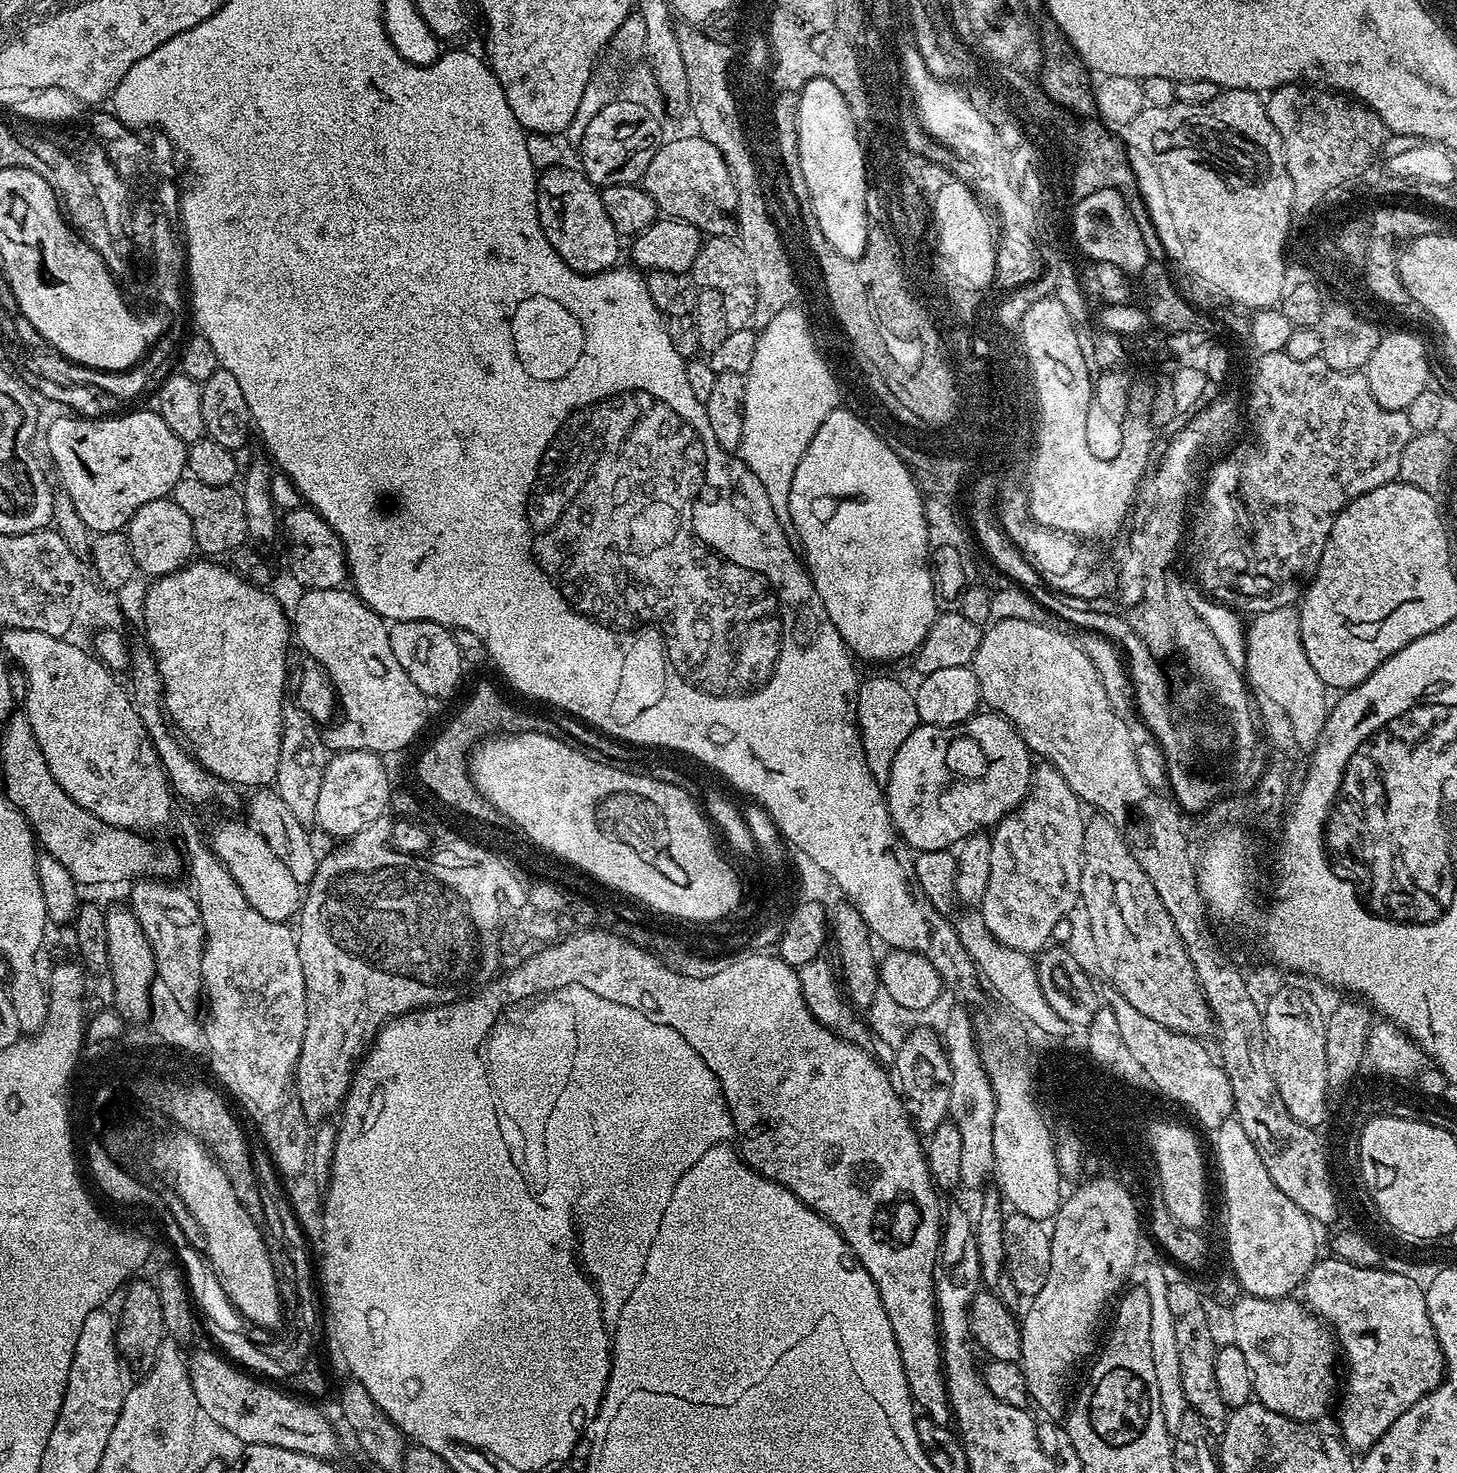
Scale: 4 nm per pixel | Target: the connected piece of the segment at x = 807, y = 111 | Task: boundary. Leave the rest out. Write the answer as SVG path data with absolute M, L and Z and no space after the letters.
M809 80L799 96L798 148L806 198L812 204L812 213L816 225L822 230L824 243L829 244L842 258L856 260L864 255L868 245L870 223L870 213L867 210L870 168L866 163L862 136L852 121L846 98L834 83Z

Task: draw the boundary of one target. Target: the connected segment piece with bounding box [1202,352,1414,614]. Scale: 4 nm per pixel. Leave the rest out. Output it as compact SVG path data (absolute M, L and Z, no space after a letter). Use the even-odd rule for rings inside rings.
M1285 352L1268 356L1267 359L1264 359L1259 370L1257 398L1258 439L1255 445L1248 448L1248 453L1236 452L1235 455L1221 459L1215 465L1217 468L1213 470L1208 485L1205 486L1204 490L1202 488L1202 497L1209 502L1211 514L1220 524L1214 540L1215 549L1220 549L1216 556L1215 569L1219 572L1234 567L1240 577L1243 575L1249 575L1250 578L1253 575L1263 577L1261 588L1249 584L1246 591L1224 592L1222 594L1219 603L1225 604L1227 608L1241 614L1255 614L1278 610L1279 608L1291 608L1301 599L1302 589L1316 575L1322 558L1322 550L1326 546L1326 538L1330 538L1330 530L1334 526L1340 511L1350 502L1354 502L1354 498L1362 498L1362 494L1370 494L1370 490L1378 490L1378 486L1386 486L1399 477L1402 452L1406 450L1406 446L1412 441L1414 435L1407 411L1391 412L1382 406L1378 406L1374 394L1370 394L1370 382L1363 371L1343 372L1342 370L1334 370L1334 366L1330 366L1322 358L1310 358L1307 362L1298 362L1295 358L1290 358L1290 354ZM1237 496L1240 496L1240 500L1244 500L1246 506L1249 507L1248 516L1235 517Z

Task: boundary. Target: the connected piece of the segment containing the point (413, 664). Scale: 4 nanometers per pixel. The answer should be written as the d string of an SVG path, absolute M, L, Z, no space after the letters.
M397 620L389 627L388 633L394 658L398 658L402 669L410 674L410 681L422 690L424 696L448 696L459 686L460 675L466 671L466 665L452 632L444 625L429 620Z

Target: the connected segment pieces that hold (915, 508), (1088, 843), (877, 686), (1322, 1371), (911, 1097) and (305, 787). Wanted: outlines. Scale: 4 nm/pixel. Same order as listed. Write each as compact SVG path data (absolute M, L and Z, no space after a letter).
M834 409L826 418L826 422L818 426L818 434L814 434L810 446L806 446L806 454L802 454L802 462L798 462L798 470L794 470L794 482L790 486L790 518L796 527L796 540L802 549L802 559L808 573L812 575L814 590L818 590L818 598L822 598L830 622L834 622L838 634L844 639L844 645L853 657L860 659L861 656L864 660L900 660L903 656L911 657L926 638L938 615L932 585L932 569L928 552L924 549L924 521L921 520L920 501L917 499L916 490L909 483L908 476L905 475L904 468L897 463L892 452L889 452L871 426L850 409Z
M1089 815L1084 821L1084 858L1081 862L1081 892L1079 903L1084 905L1090 914L1090 945L1096 955L1096 964L1100 972L1112 983L1111 987L1130 1006L1135 1006L1146 1018L1158 1022L1158 1026L1166 1026L1166 1030L1174 1030L1178 1034L1204 1038L1214 1028L1212 1011L1206 1002L1206 994L1198 982L1198 974L1194 970L1194 962L1190 962L1190 954L1186 954L1186 946L1182 938L1178 938L1178 929L1170 919L1162 898L1158 898L1158 890L1146 878L1146 870L1138 866L1134 854L1126 846L1124 836L1114 826L1109 816Z
M872 676L861 679L860 689L856 695L856 724L860 728L860 741L862 750L866 754L866 766L870 766L870 774L882 786L887 785L890 778L890 766L894 766L894 754L898 754L898 749L902 747L902 742L914 734L914 730L921 725L918 714L918 707L915 705L913 689L907 688L904 684L899 684L892 676Z
M1247 1294L1241 1295L1235 1299L1235 1302L1231 1305L1232 1308L1232 1336L1231 1341L1236 1345L1236 1348L1242 1351L1245 1355L1246 1364L1250 1367L1252 1374L1252 1389L1255 1399L1267 1409L1274 1410L1275 1413L1282 1413L1286 1417L1290 1417L1292 1420L1297 1420L1300 1423L1313 1423L1314 1418L1320 1417L1326 1410L1326 1406L1329 1404L1334 1388L1338 1386L1338 1380L1336 1384L1336 1360L1338 1364L1338 1344L1335 1339L1335 1335L1332 1330L1328 1328L1326 1324L1315 1313L1309 1312L1307 1307L1301 1302L1295 1301L1294 1298L1285 1298L1283 1300L1270 1300L1262 1299L1257 1296L1249 1296Z
M927 1027L916 1032L900 1052L899 1066L900 1072L895 1079L898 1081L898 1091L906 1101L912 1124L921 1137L932 1136L943 1120L949 1119L950 1088L953 1085L950 1058L940 1034Z
M294 700L285 701L283 706L283 736L282 746L279 747L278 770L276 771L276 779L274 781L275 791L286 806L290 809L290 814L297 818L298 822L302 822L305 827L311 827L316 820L319 791L322 786L322 776L328 765L328 757L330 753L328 747L325 746L323 733L317 722L302 710L299 704Z

